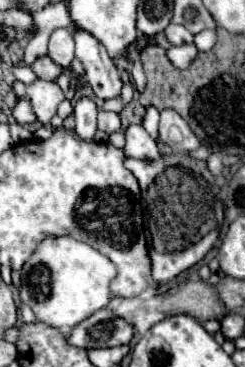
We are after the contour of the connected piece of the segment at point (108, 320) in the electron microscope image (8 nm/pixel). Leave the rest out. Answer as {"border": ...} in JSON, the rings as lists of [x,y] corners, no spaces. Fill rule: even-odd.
{"border":[[[103,308],[77,324],[67,338],[69,344],[79,348],[111,348],[129,344],[133,338],[133,326],[127,324],[123,318],[115,316],[111,310]]]}

